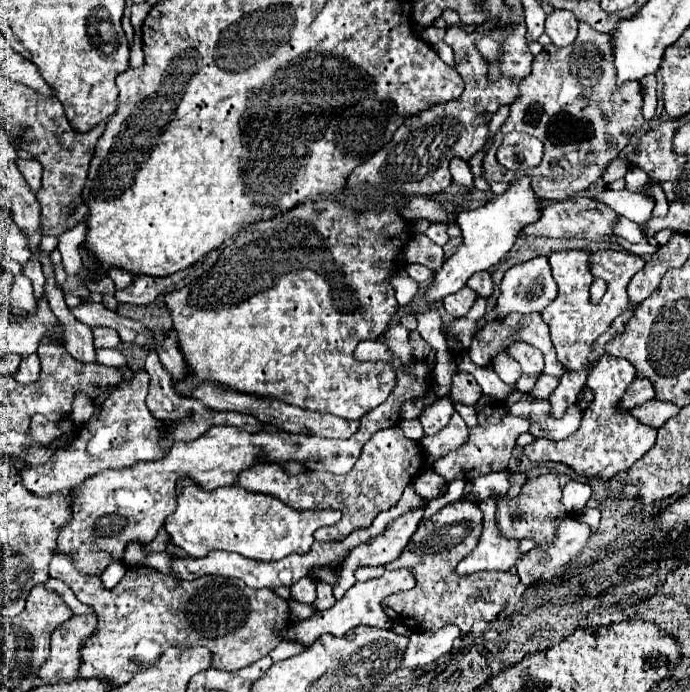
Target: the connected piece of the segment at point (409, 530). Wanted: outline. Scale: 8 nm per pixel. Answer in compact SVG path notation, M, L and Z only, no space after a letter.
M412 509L410 513L398 519L392 519L392 523L388 523L388 527L376 539L370 539L368 543L354 547L342 565L338 583L334 585L334 597L342 599L344 593L356 583L354 571L358 567L386 565L392 559L396 559L396 555L400 555L400 551L406 547L408 539L416 531L418 523L422 521L422 515L424 515L424 509Z

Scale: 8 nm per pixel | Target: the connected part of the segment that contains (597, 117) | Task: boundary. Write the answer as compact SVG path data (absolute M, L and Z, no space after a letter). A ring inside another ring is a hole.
M580 23L578 34L574 43L568 47L556 47L548 45L542 49L540 55L534 57L532 73L528 79L520 83L520 97L510 105L510 115L504 121L504 125L530 125L530 135L538 137L544 143L544 159L538 167L530 171L532 185L538 195L548 197L552 201L562 201L570 197L570 193L578 193L588 189L592 183L596 183L608 163L618 157L618 153L630 143L630 137L636 133L638 127L642 127L642 93L638 83L626 83L626 87L616 87L616 73L612 65L612 41L610 35L594 31L588 23ZM560 77L568 79L566 83L560 83ZM564 157L570 165L570 171L562 181L550 181L548 165L552 159Z

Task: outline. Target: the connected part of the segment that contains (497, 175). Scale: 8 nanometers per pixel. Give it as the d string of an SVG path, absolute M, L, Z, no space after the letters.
M494 135L494 141L492 141L492 145L490 145L490 149L488 149L486 157L484 157L484 179L486 179L488 183L492 183L492 181L508 181L508 183L510 183L510 177L508 177L508 175L510 175L512 171L504 169L504 167L496 161L498 139L502 139L502 137L496 137L496 135Z

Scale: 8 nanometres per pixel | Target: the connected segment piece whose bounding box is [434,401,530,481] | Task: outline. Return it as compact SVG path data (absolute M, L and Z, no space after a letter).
M500 401L490 403L486 409L478 411L478 427L468 431L468 439L462 447L456 451L450 451L448 455L440 457L434 463L434 471L444 475L448 481L452 479L476 479L480 475L488 475L494 471L504 471L508 467L508 461L512 457L512 449L516 447L516 439L530 429L530 421L524 417L514 417L508 407Z

